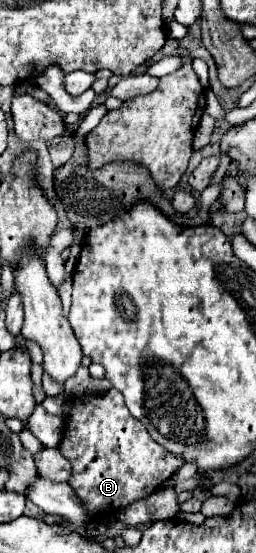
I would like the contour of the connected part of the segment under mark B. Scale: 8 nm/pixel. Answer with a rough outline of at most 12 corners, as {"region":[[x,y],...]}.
{"region":[[121,392],[73,398],[59,450],[91,512],[183,466]]}

